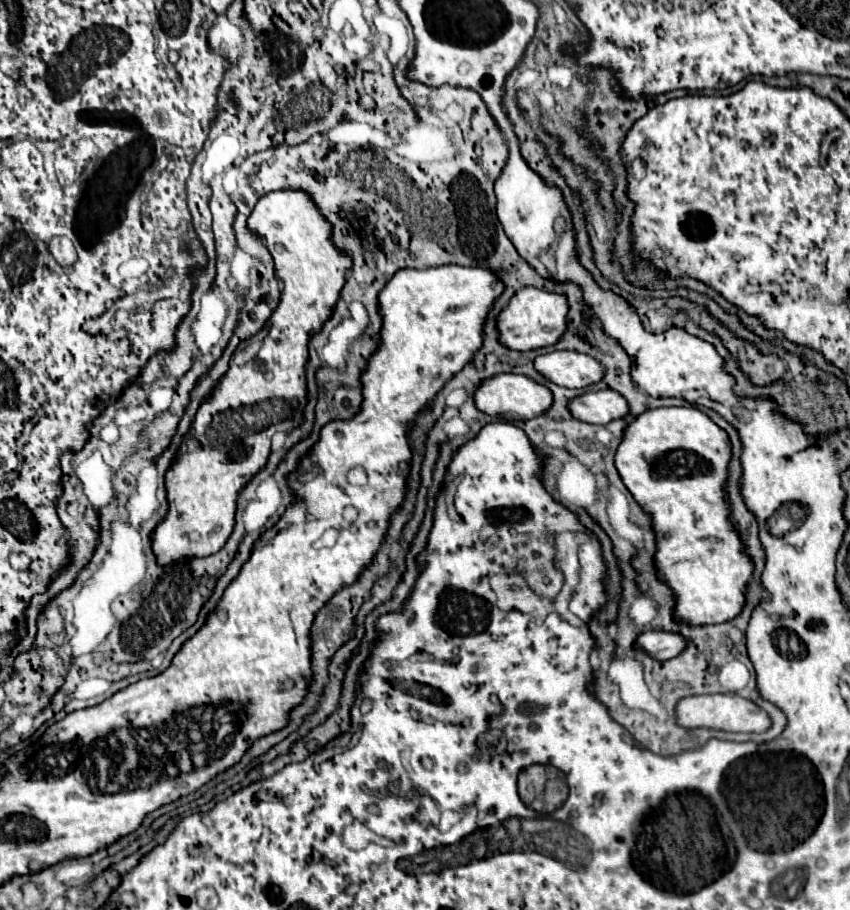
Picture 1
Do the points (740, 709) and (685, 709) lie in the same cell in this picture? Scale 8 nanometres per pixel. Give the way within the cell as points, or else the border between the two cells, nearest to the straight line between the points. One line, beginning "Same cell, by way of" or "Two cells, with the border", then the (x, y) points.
Same cell, by way of (712, 715)

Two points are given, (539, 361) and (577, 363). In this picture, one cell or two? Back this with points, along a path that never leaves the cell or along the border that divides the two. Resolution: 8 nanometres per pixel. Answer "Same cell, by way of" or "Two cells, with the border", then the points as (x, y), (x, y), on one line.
Same cell, by way of (573, 368)

